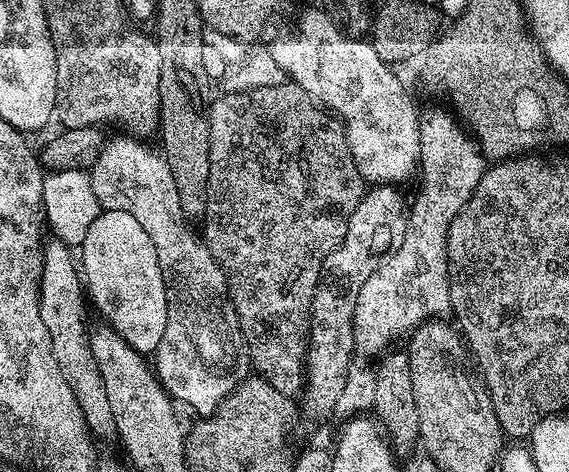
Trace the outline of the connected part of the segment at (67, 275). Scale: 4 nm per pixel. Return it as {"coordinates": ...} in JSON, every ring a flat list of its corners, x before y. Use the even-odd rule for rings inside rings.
{"coordinates":[[47,242,42,255,40,317,44,317,44,326,52,337,52,353,56,353,56,361,68,385,72,385,72,393,76,393,80,401,80,409,84,413,86,423,91,432,102,440,108,438,110,434,112,436,115,434,116,424,102,374,90,348,90,331,88,326,86,327,86,307,88,311,84,280,80,274,79,264,76,262,75,252,64,243]]}

